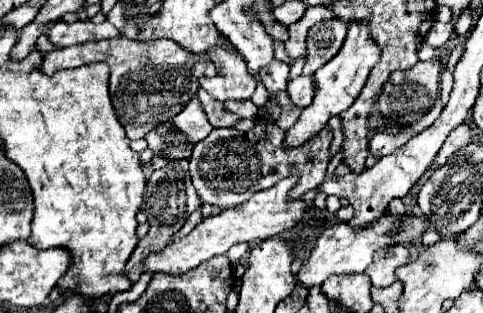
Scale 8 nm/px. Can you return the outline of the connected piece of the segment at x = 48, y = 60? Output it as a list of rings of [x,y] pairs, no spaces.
[[[116,36],[48,52],[44,54],[42,70],[52,76],[56,70],[78,68],[88,62],[106,62],[110,66],[112,104],[130,140],[144,138],[154,124],[172,120],[178,112],[182,112],[184,104],[196,96],[196,90],[200,88],[198,80],[204,76],[204,70],[214,66],[208,52],[194,56],[192,52],[186,52],[186,48],[178,48],[172,40],[136,42],[126,36]]]

